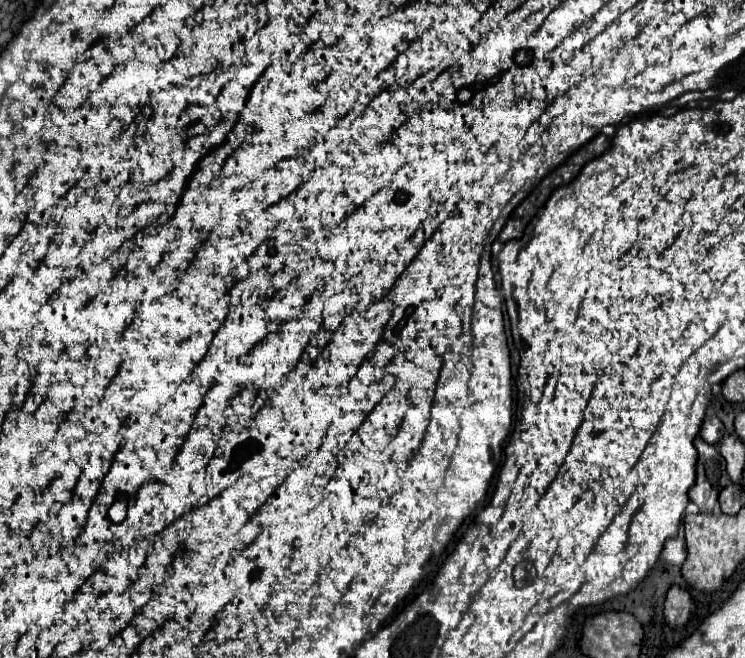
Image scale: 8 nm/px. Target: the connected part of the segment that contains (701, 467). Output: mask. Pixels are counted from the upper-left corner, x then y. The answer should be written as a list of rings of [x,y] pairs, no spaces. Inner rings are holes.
[[[697,436],[695,448],[699,452],[697,480],[689,488],[689,500],[695,502],[701,512],[711,512],[721,488],[729,482],[729,474],[725,470],[725,458],[719,454],[717,446],[707,444],[701,436]]]

